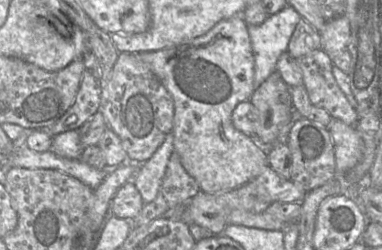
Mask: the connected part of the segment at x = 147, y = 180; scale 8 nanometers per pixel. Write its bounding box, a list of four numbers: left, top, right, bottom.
[132,132,175,204]

